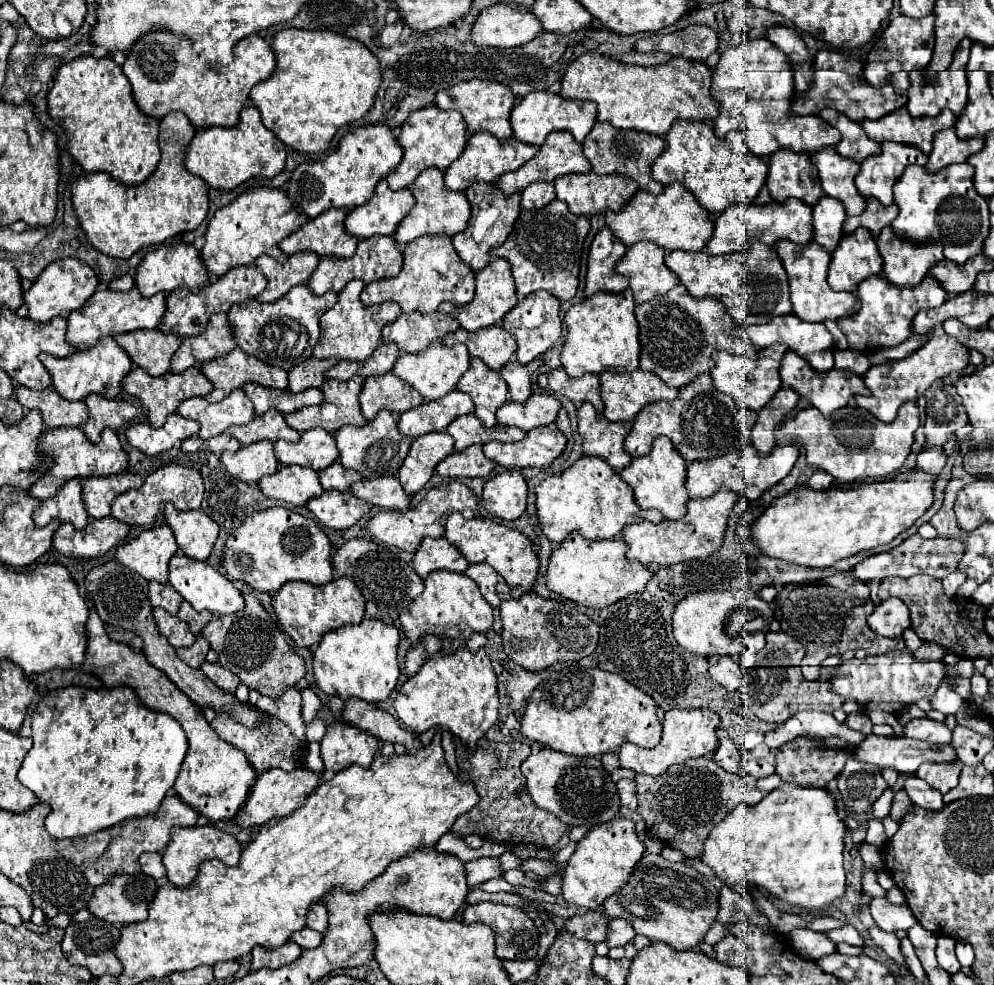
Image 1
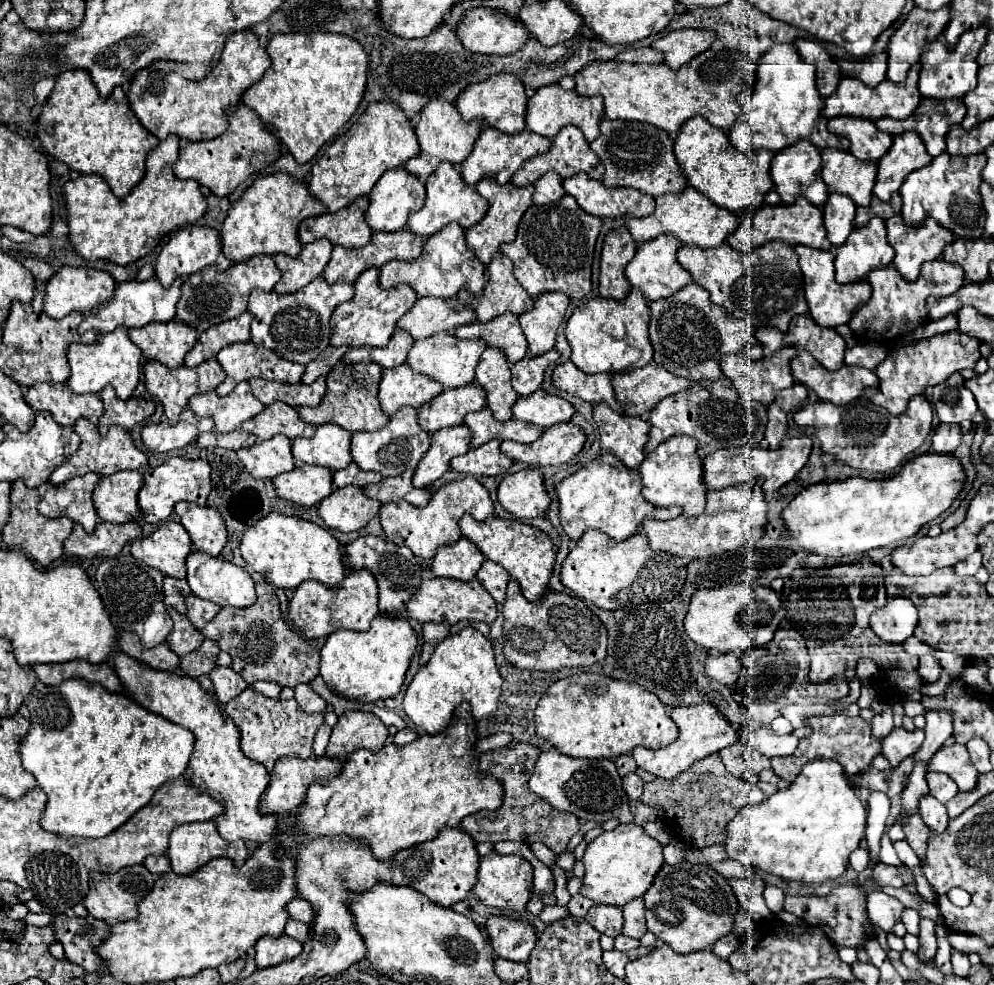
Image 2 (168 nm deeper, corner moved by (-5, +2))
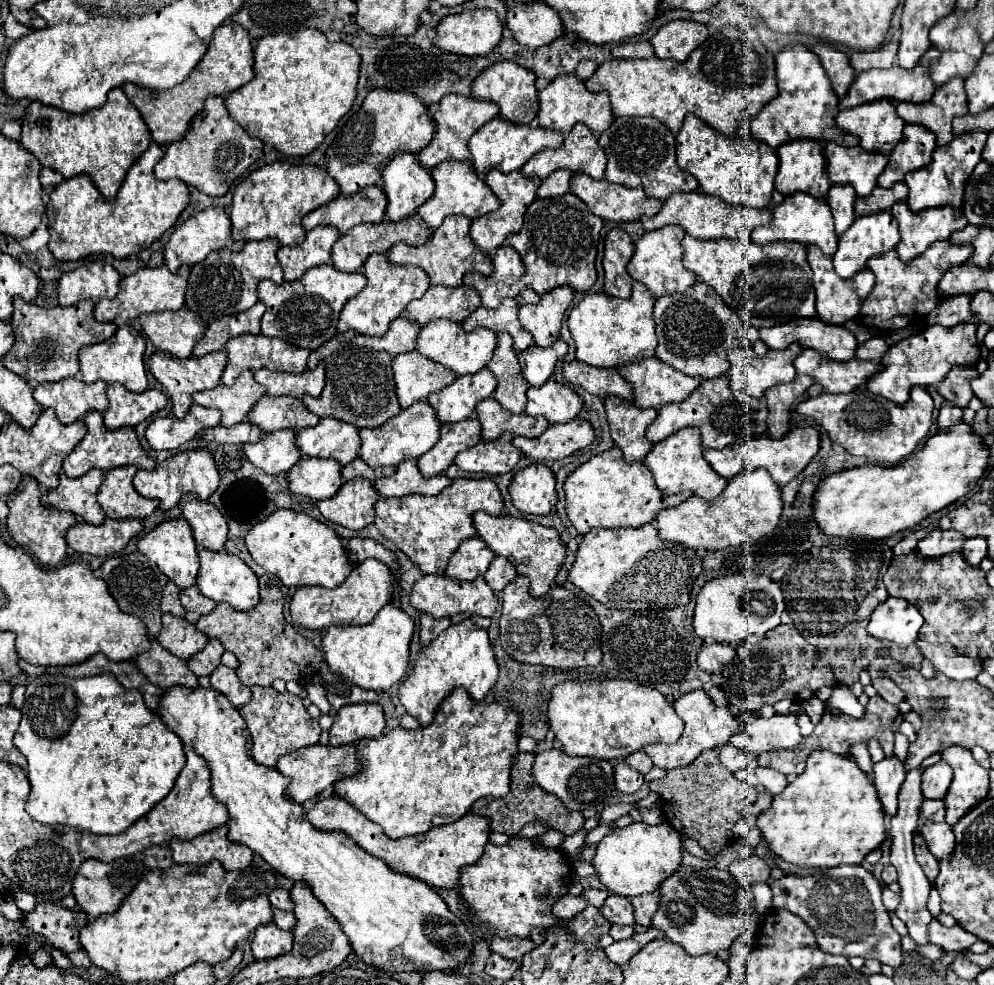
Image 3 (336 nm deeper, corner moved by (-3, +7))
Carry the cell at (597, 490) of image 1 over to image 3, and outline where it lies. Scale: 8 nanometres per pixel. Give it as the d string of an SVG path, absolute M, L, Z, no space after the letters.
M612 447L610 451L592 457L584 465L580 465L574 473L570 473L564 483L564 491L566 491L568 517L580 535L588 533L594 527L606 527L606 529L642 527L644 523L650 523L658 511L676 507L688 499L686 491L678 495L662 495L656 489L644 461L626 463L618 447Z

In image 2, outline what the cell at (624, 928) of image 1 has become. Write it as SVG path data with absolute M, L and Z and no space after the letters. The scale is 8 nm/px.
M640 898L630 900L626 906L622 906L624 912L624 928L622 934L630 938L640 938L646 934L646 920L644 920L644 902Z

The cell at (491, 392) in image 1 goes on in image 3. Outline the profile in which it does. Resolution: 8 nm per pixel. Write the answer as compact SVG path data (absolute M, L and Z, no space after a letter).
M498 333L498 347L486 367L498 379L494 399L500 405L504 405L508 411L522 413L526 405L526 391L530 385L522 377L522 369L518 365L514 343L508 333Z

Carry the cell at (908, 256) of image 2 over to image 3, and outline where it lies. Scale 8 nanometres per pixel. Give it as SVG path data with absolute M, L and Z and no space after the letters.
M902 201L896 203L890 213L900 225L900 243L896 245L896 253L902 261L918 257L934 241L948 239L954 231L964 229L968 223L964 213L960 209L952 209L952 205L912 213Z

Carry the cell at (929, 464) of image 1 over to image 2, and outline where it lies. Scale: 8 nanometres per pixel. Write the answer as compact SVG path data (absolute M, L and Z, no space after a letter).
M940 424L932 436L932 450L936 454L952 454L960 446L960 426Z

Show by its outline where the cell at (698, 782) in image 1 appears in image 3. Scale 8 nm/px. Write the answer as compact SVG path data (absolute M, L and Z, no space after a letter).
M714 749L700 753L688 767L676 767L668 771L664 779L650 781L650 791L660 795L666 823L670 823L678 833L698 841L712 859L730 845L732 827L740 819L742 811L756 801L756 789L750 783L738 781L728 769L724 769Z

